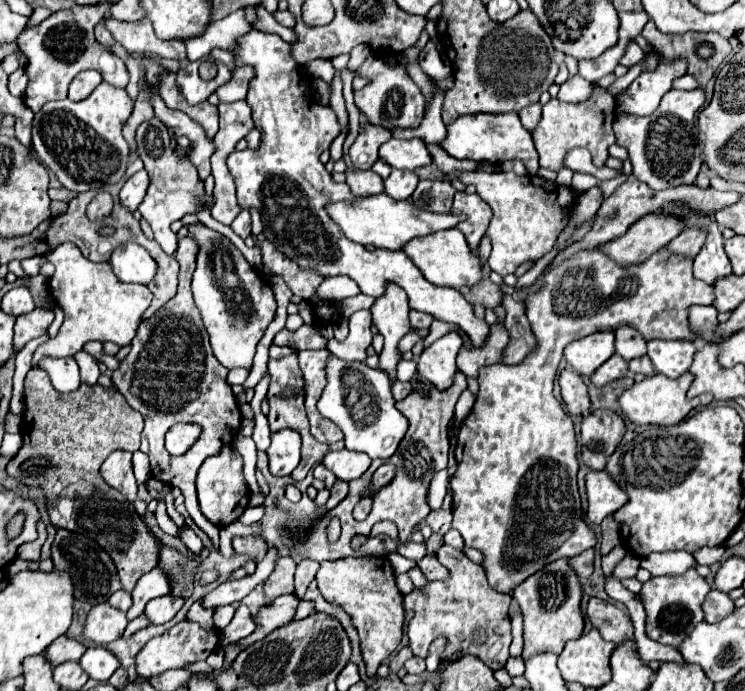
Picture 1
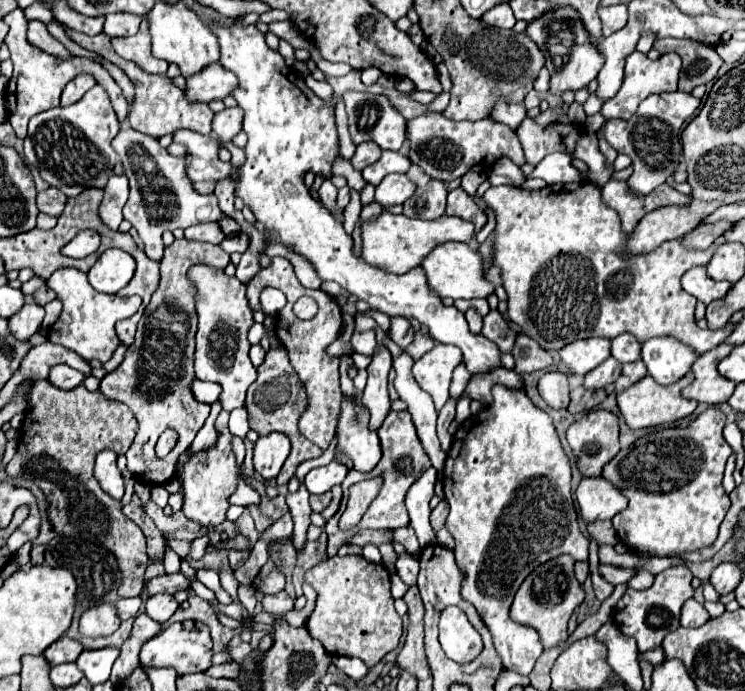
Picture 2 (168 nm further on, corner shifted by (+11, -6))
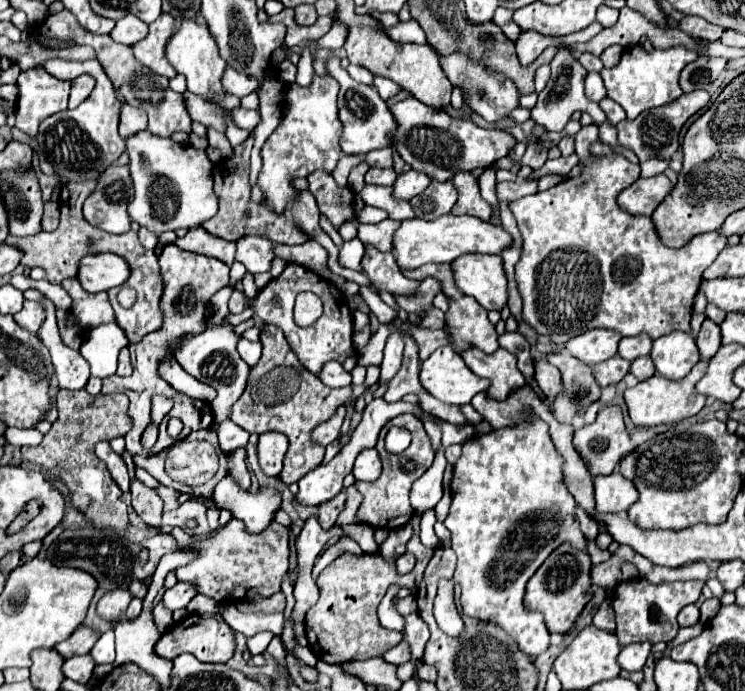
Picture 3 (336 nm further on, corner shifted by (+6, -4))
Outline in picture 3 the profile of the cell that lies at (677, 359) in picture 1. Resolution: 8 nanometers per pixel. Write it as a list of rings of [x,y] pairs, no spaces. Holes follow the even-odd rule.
[[[680,330],[656,338],[650,356],[656,372],[668,380],[682,380],[700,360],[696,340]]]

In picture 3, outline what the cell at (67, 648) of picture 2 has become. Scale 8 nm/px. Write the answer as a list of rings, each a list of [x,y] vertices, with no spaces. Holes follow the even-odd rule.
[[[76,628],[74,634],[70,638],[66,638],[64,642],[56,644],[54,650],[62,656],[62,658],[72,658],[72,656],[78,656],[78,654],[88,654],[90,648],[96,644],[96,640],[100,638],[98,632],[90,630],[90,628]]]

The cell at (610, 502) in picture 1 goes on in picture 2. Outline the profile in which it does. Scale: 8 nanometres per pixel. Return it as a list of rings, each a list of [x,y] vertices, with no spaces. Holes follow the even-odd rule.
[[[603,476],[583,478],[575,494],[581,518],[587,524],[593,520],[611,520],[615,514],[627,508],[627,498]]]

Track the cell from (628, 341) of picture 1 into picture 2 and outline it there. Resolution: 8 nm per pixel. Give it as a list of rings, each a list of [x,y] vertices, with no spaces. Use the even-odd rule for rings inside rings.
[[[621,334],[611,340],[611,356],[621,364],[635,362],[641,358],[641,344],[633,338],[633,334]]]

